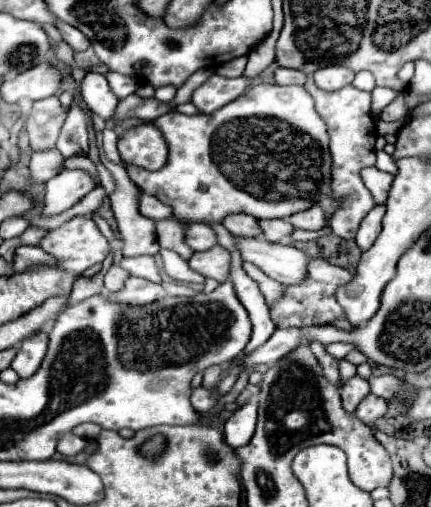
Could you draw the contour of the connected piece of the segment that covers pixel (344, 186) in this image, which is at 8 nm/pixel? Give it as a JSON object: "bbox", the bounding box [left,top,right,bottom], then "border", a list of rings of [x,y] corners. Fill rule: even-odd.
{"bbox":[304,75,376,239],"border":[[[310,75],[304,87],[312,95],[314,109],[324,119],[328,127],[328,135],[330,135],[330,157],[332,157],[330,191],[332,191],[332,199],[340,201],[340,207],[332,213],[330,229],[342,239],[354,239],[360,227],[360,221],[374,207],[374,199],[370,191],[366,191],[362,177],[360,177],[360,169],[372,167],[376,161],[376,155],[374,155],[376,127],[370,115],[370,93],[356,89],[354,85],[346,85],[338,91],[324,91],[316,87]]]}

